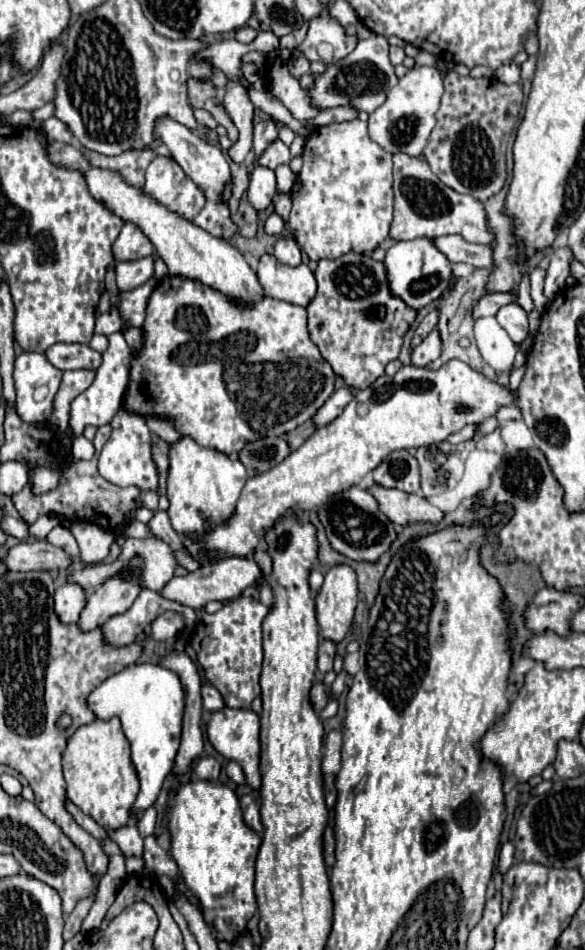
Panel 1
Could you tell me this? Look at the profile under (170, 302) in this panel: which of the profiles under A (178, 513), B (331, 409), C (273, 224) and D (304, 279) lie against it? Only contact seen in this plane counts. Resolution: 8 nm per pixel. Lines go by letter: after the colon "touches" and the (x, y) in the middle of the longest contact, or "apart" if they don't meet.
A: touches (204, 446)
B: touches (322, 404)
C: apart
D: touches (284, 301)

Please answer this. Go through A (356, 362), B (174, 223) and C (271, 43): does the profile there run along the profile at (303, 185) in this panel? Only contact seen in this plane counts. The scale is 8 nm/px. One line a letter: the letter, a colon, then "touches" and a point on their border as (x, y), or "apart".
A: touches (343, 255)
B: apart
C: apart

